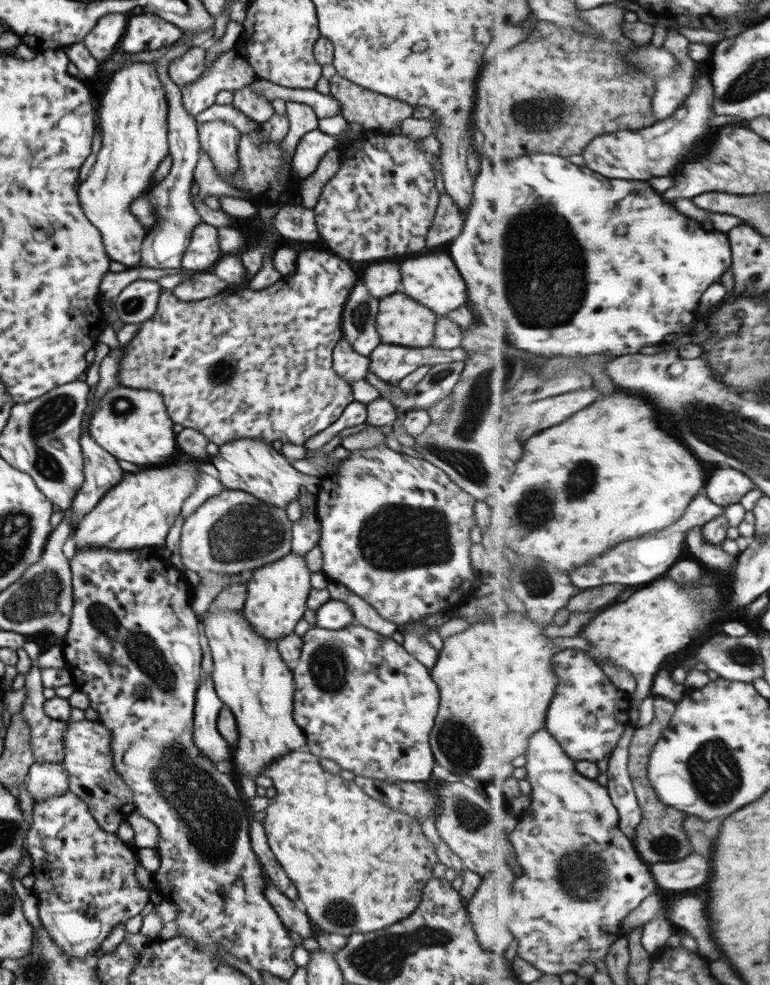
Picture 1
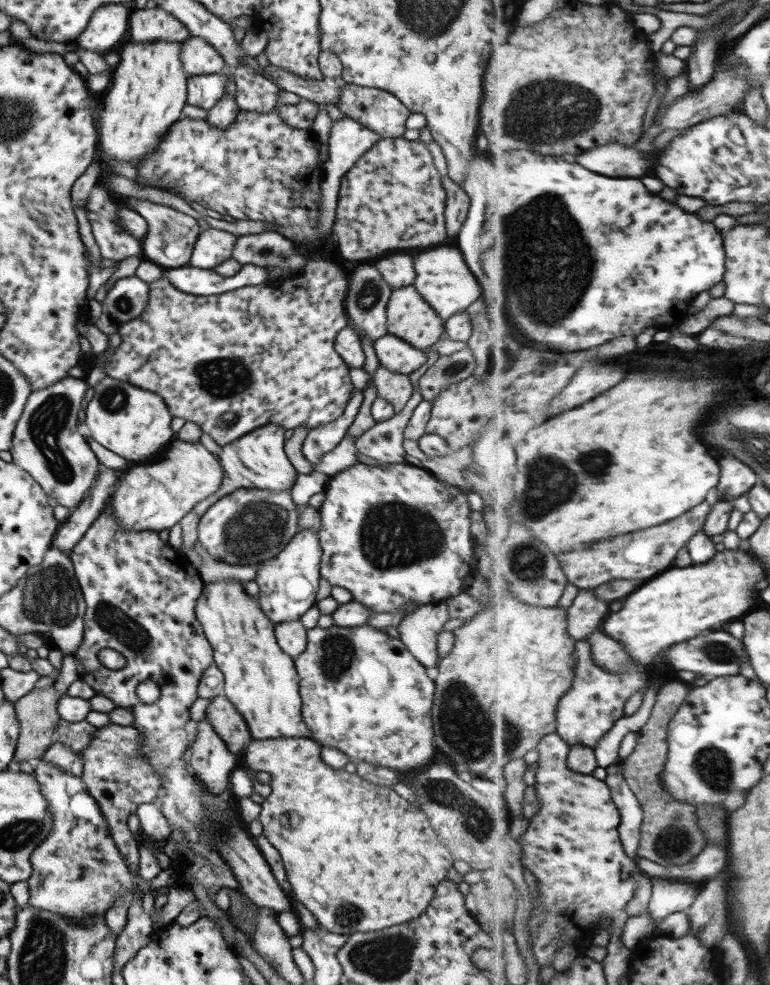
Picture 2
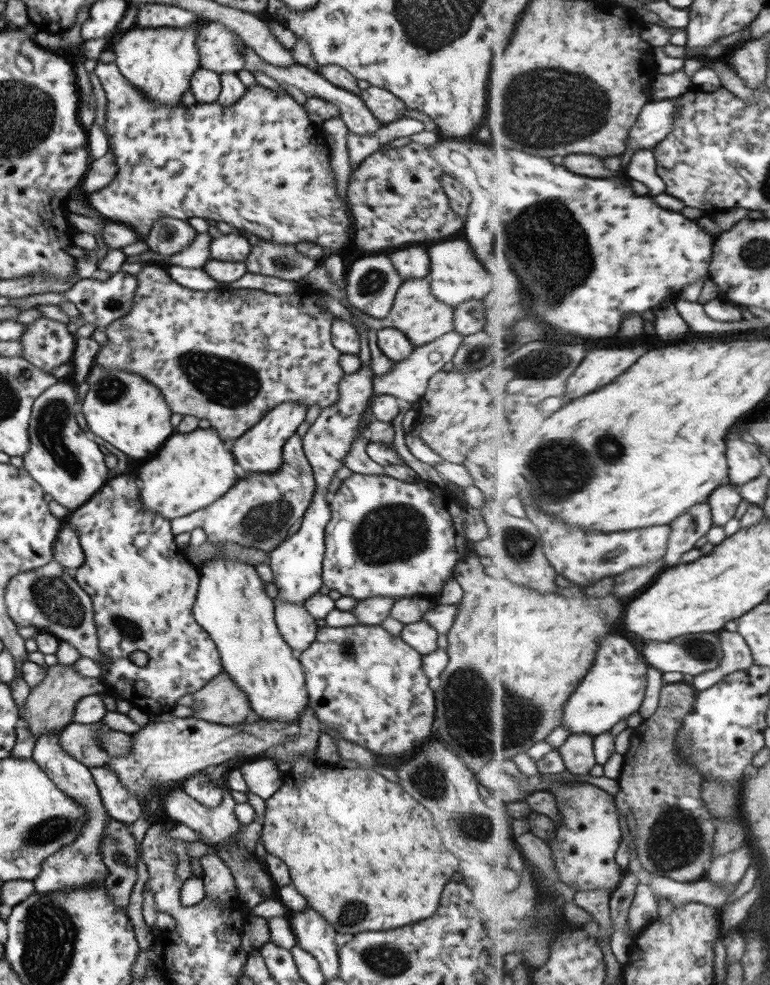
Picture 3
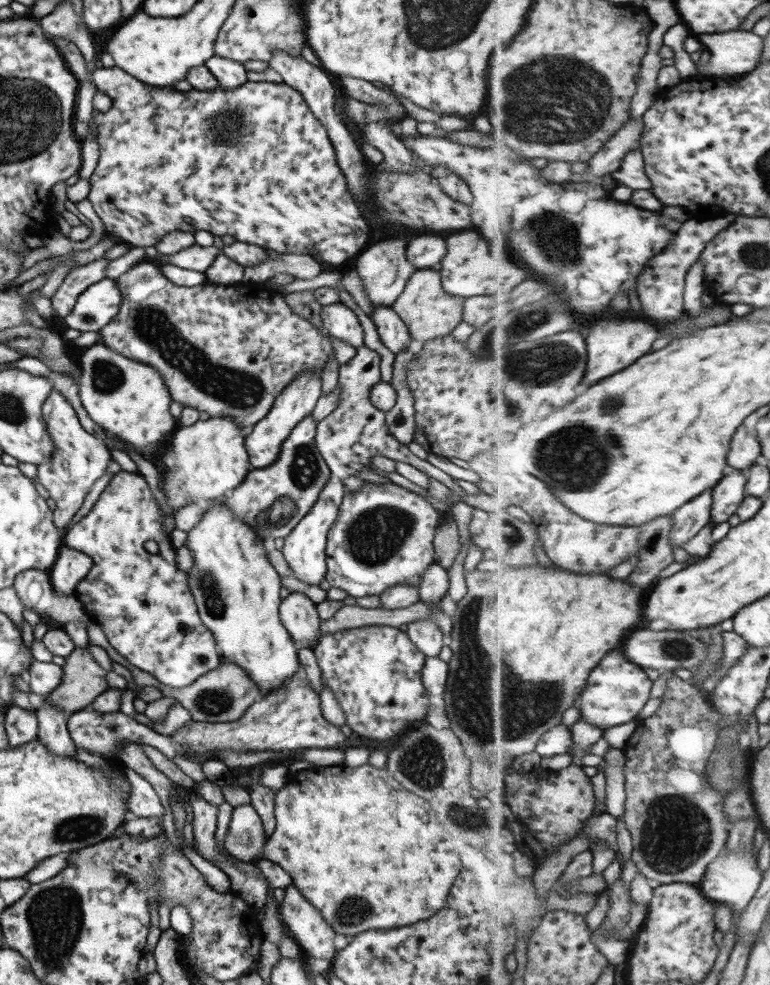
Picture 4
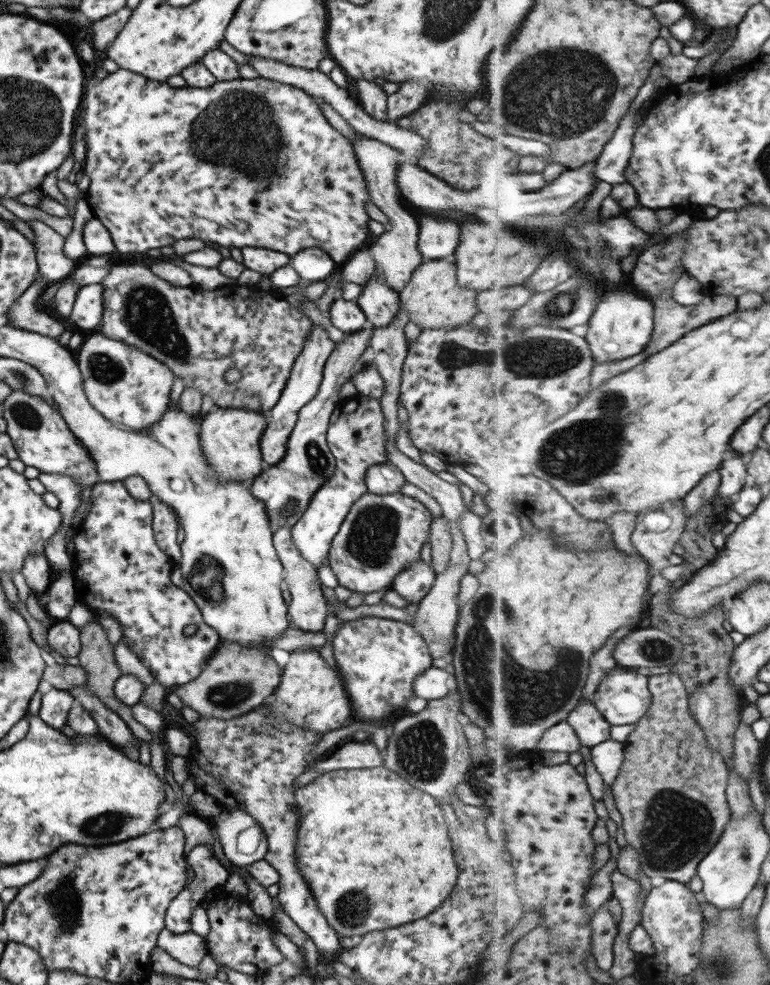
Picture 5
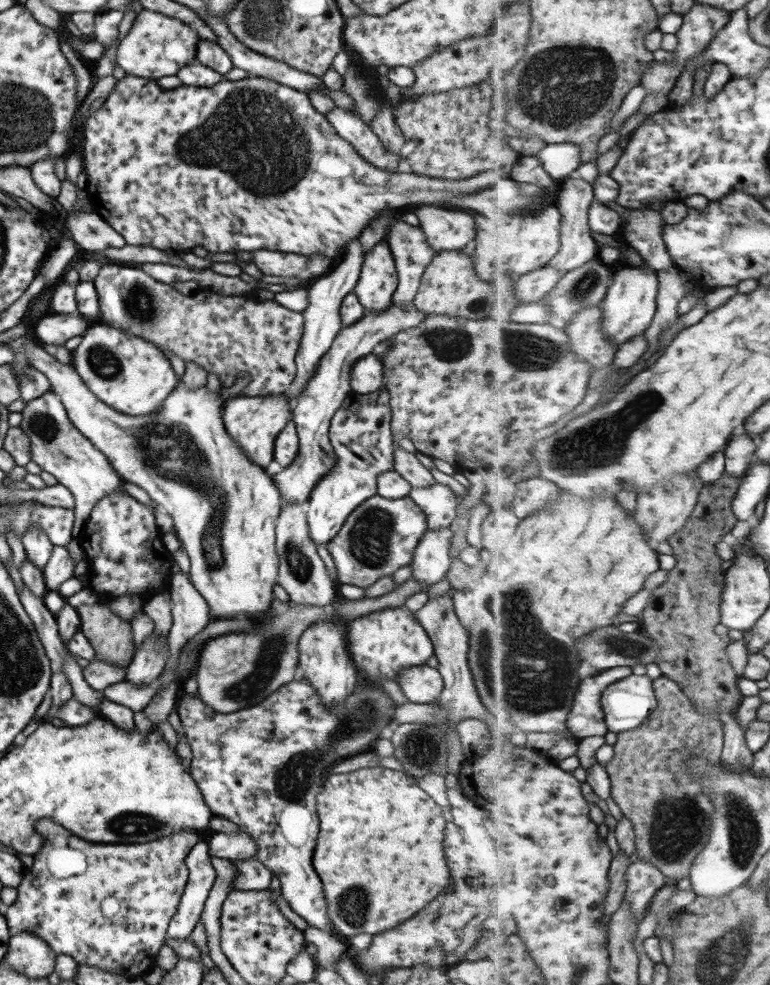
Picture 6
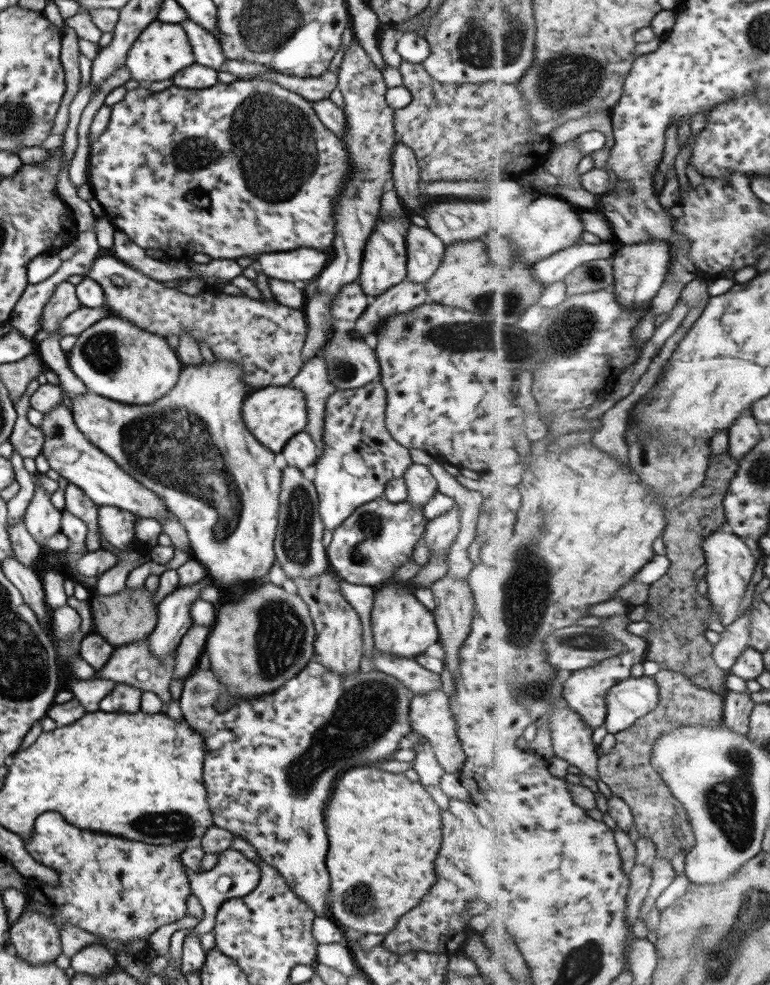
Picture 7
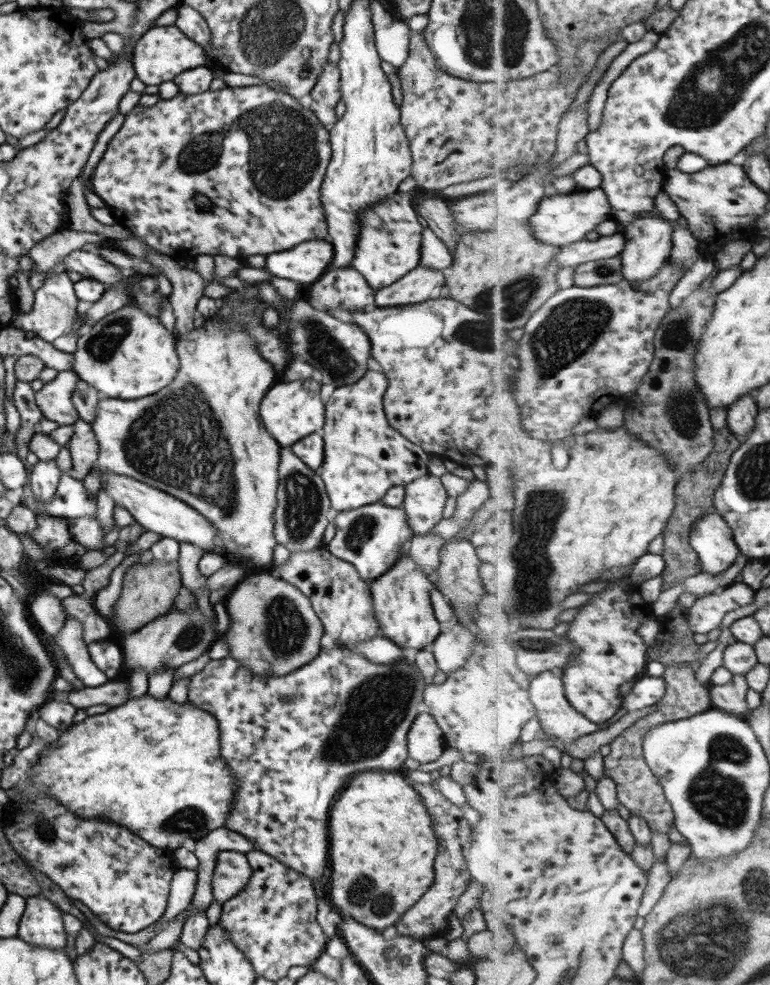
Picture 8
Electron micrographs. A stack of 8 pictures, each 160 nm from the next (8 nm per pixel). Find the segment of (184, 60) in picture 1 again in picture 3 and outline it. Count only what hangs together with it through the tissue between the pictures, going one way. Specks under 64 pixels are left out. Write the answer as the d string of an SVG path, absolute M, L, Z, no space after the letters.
M208 22L201 26L195 37L199 52L199 68L215 72L218 75L237 73L243 69L243 60L239 50L245 43L241 38L217 22Z

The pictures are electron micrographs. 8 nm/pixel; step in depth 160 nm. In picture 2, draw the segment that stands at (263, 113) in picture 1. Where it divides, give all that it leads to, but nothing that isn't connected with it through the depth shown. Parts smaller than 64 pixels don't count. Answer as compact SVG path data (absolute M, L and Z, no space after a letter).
M240 62L231 74L235 82L235 102L238 110L264 113L275 106L278 86L253 71L252 66Z

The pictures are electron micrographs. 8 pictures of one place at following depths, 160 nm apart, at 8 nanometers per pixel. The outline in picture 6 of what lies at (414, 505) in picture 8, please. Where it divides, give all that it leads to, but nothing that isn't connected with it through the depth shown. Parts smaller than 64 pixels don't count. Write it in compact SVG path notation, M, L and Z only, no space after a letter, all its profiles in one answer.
M392 439L393 445L393 471L411 488L426 488L436 484L429 470L427 470L417 459L417 454L406 452L397 447L397 440Z

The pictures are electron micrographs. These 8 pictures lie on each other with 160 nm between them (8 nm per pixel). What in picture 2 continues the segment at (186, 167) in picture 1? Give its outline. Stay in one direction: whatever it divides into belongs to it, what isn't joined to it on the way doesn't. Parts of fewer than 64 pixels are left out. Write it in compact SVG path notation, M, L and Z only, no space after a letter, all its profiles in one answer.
M135 199L134 211L144 218L145 231L140 239L140 245L147 260L165 270L187 266L193 245L200 233L197 218L187 216L168 206L149 202L147 199Z

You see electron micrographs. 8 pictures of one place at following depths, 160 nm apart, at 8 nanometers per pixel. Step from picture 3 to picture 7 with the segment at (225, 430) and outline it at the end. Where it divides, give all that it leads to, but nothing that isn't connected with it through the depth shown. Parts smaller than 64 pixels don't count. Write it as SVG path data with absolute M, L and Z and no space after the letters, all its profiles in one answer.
M113 256L95 257L90 262L87 278L94 280L101 288L105 297L104 305L111 315L117 315L135 326L165 337L169 334L178 338L183 331L187 331L196 343L205 342L210 348L215 359L234 362L241 365L242 379L252 390L266 386L290 385L290 380L301 368L303 360L300 356L304 338L306 337L306 322L301 308L292 309L275 300L253 300L245 295L225 294L221 288L212 288L205 284L205 290L197 296L187 296L174 288L167 288L160 282L153 280L115 259Z

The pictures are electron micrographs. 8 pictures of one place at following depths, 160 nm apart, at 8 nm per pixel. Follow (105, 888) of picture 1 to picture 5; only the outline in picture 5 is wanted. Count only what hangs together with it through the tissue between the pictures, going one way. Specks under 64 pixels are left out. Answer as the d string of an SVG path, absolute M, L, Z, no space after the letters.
M51 687L41 697L38 717L47 726L60 732L62 726L66 724L68 710L74 704L75 700L68 691Z

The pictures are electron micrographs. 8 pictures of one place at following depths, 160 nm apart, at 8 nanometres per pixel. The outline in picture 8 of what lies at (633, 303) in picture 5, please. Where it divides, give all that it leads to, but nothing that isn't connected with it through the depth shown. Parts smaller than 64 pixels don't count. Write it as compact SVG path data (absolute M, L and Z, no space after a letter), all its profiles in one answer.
M655 209L652 215L637 217L636 221L630 222L622 231L626 236L625 252L621 254L624 279L633 284L655 278L672 256L674 224L661 211Z

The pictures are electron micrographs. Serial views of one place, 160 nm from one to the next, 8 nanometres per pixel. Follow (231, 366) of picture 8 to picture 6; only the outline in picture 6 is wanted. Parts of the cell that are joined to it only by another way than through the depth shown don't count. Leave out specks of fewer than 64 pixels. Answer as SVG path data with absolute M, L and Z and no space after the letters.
M31 334L24 336L18 336L6 344L9 348L12 348L16 354L22 354L26 356L29 366L36 372L41 371L47 377L50 384L50 391L55 393L61 404L64 406L67 418L70 423L77 429L101 454L105 455L105 458L109 461L109 464L113 467L113 472L119 475L119 478L125 483L133 484L139 489L142 489L149 495L149 499L157 506L159 506L164 512L172 519L173 533L177 537L180 543L180 549L185 552L189 559L189 576L193 581L192 585L195 590L202 594L207 604L207 618L209 622L213 620L227 620L230 618L237 618L239 614L244 616L249 621L256 621L269 610L271 606L271 600L274 595L271 592L271 587L276 584L278 560L274 548L274 526L275 521L278 519L280 508L279 492L273 484L273 480L269 478L263 470L263 467L252 463L251 459L248 459L247 455L244 455L242 448L229 436L229 433L223 426L221 420L221 408L224 408L223 398L219 398L218 392L209 392L205 385L188 389L181 381L175 385L175 388L164 398L161 406L156 411L143 416L129 416L128 414L121 414L116 410L110 409L104 402L101 402L81 380L81 377L75 372L75 369L70 363L63 364L55 361L51 348L43 346L38 343Z

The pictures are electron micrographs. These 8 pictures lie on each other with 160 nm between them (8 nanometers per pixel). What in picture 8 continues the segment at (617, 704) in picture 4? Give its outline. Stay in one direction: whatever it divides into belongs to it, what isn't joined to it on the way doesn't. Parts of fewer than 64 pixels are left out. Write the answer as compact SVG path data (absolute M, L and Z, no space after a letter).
M643 674L624 697L623 708L628 712L657 705L665 696L668 684L661 676Z

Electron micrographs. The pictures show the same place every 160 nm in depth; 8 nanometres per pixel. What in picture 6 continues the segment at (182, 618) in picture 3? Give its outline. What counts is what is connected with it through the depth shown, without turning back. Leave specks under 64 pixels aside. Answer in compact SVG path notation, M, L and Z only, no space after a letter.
M126 492L105 494L91 507L84 529L76 537L84 553L83 560L88 562L87 588L105 600L122 594L139 595L142 599L140 612L133 618L145 614L143 605L168 588L167 581L171 576L173 558L163 547L162 532L154 519L149 508L130 498Z

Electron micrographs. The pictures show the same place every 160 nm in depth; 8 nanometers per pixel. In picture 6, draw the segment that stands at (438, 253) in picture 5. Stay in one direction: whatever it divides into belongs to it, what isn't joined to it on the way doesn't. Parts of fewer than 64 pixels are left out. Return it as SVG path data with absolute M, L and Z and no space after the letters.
M440 205L416 206L418 227L434 252L466 249L476 235L475 213L447 210Z

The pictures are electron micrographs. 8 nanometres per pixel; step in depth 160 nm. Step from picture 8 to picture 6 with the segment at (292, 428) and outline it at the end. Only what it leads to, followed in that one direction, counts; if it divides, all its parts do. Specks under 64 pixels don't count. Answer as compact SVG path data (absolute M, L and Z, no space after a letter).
M284 393L276 395L244 397L234 396L224 401L221 420L229 436L242 448L252 463L265 467L273 458L274 438L292 420L292 411Z

